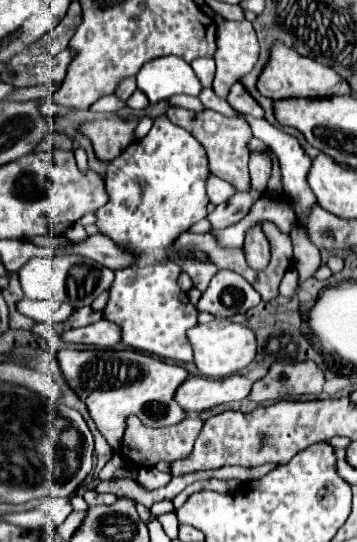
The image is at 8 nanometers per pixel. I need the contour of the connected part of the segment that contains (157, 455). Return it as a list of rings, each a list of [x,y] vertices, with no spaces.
[[[135,416],[127,420],[127,430],[123,436],[123,456],[131,460],[137,466],[155,466],[157,462],[175,462],[181,458],[187,458],[191,454],[191,448],[195,444],[195,438],[199,436],[199,430],[203,428],[203,420],[197,416],[187,416],[181,424],[167,426],[167,428],[147,428],[143,426]]]

